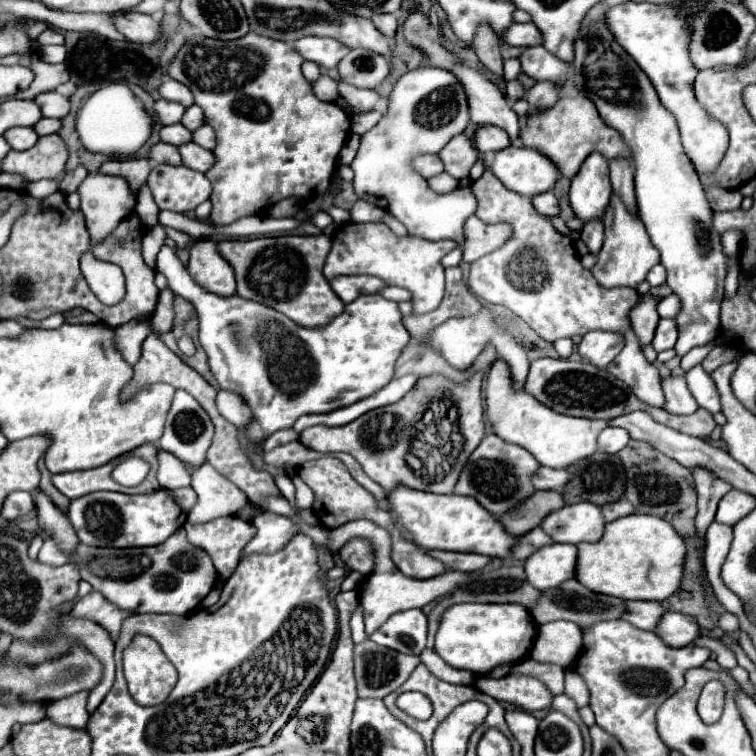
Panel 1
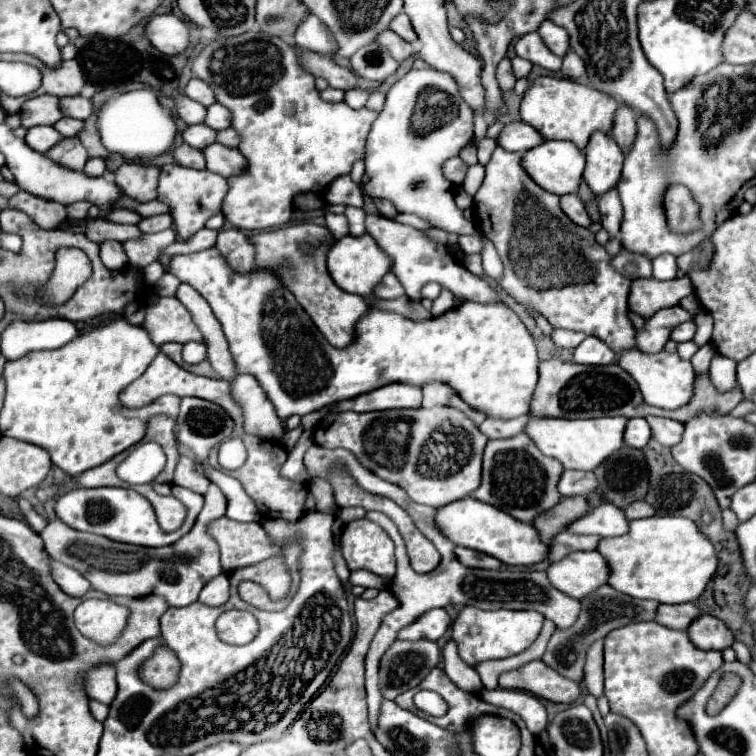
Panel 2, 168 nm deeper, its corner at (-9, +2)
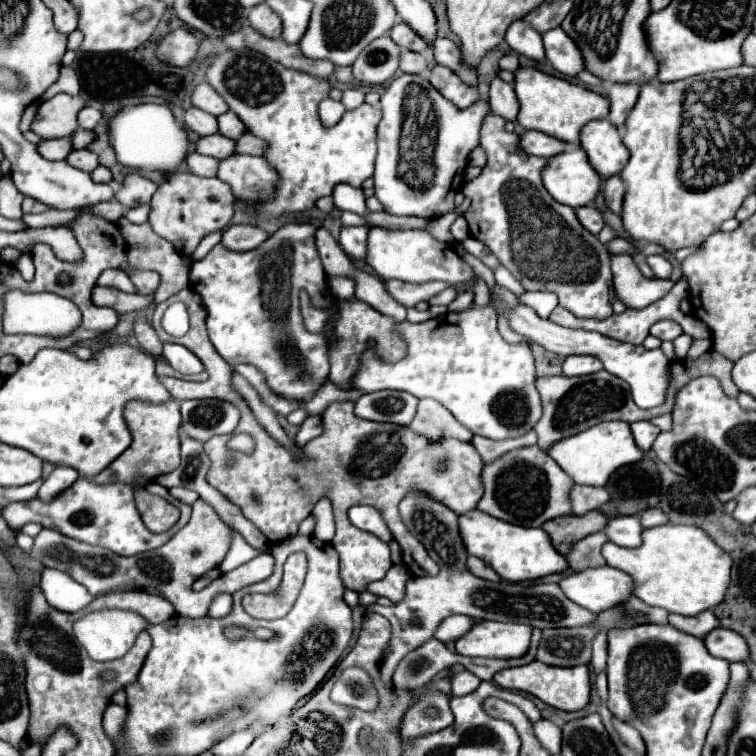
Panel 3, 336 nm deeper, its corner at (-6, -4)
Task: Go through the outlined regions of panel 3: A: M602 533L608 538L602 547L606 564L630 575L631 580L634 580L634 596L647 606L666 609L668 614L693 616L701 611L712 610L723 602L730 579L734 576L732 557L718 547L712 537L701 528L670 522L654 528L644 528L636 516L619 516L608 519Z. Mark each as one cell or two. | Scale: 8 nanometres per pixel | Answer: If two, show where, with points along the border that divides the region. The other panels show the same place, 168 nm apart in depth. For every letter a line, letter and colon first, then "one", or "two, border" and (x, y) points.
A: two, border (644, 528), (641, 532), (641, 542), (637, 546), (625, 547), (607, 540)

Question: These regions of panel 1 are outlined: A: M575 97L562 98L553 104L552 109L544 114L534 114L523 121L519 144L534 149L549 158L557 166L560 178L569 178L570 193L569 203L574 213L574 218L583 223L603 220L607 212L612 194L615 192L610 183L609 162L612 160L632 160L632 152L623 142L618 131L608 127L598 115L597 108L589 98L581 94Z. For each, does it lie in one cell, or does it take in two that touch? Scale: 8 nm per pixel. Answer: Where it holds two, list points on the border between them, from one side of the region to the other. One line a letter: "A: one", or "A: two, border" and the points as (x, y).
A: two, border (608, 162), (599, 153), (592, 153), (580, 165), (580, 168), (571, 180)

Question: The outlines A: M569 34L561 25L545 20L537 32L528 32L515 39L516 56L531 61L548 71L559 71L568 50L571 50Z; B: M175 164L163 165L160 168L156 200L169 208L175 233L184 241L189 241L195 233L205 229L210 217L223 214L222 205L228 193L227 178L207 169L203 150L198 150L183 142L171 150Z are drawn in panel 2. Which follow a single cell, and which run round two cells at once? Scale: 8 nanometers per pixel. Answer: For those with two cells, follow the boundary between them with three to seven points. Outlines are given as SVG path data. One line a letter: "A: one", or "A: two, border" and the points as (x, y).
A: two, border (537, 32), (545, 46), (562, 58)
B: two, border (176, 164), (191, 167), (206, 169)

